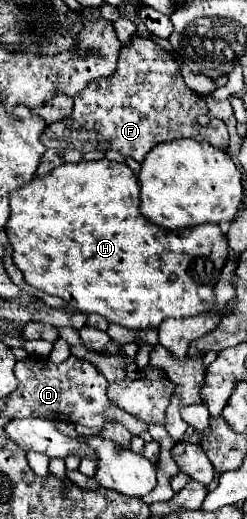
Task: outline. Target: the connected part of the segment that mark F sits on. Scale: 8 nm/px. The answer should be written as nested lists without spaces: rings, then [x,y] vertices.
[[[134,33],[134,37],[120,47],[116,73],[92,81],[92,85],[76,93],[72,117],[48,125],[42,133],[42,143],[46,147],[78,149],[82,153],[114,149],[138,163],[142,163],[152,147],[182,137],[208,141],[210,145],[228,151],[228,131],[224,121],[212,119],[208,125],[196,121],[196,117],[206,111],[204,97],[184,83],[180,67],[172,55],[154,41]]]

